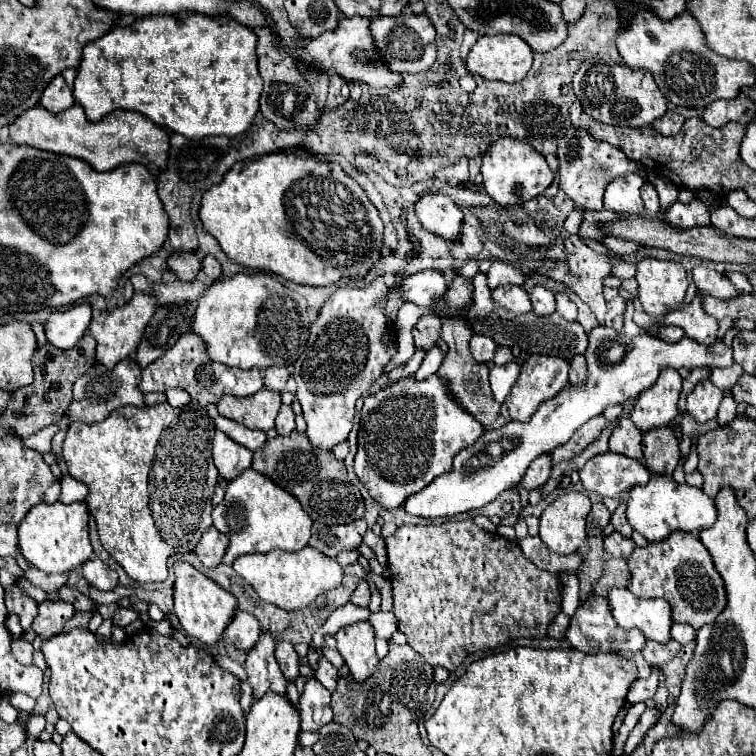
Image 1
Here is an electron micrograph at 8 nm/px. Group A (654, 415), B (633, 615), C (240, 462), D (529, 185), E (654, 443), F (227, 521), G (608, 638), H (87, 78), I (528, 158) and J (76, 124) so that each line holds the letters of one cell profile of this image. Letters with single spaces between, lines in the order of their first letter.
A
B
C
D I
E
F
G
H
J

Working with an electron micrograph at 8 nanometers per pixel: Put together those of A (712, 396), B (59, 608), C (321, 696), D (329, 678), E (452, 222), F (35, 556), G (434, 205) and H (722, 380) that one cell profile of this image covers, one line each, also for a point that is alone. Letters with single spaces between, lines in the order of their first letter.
A
B
C
D
E G
F
H

